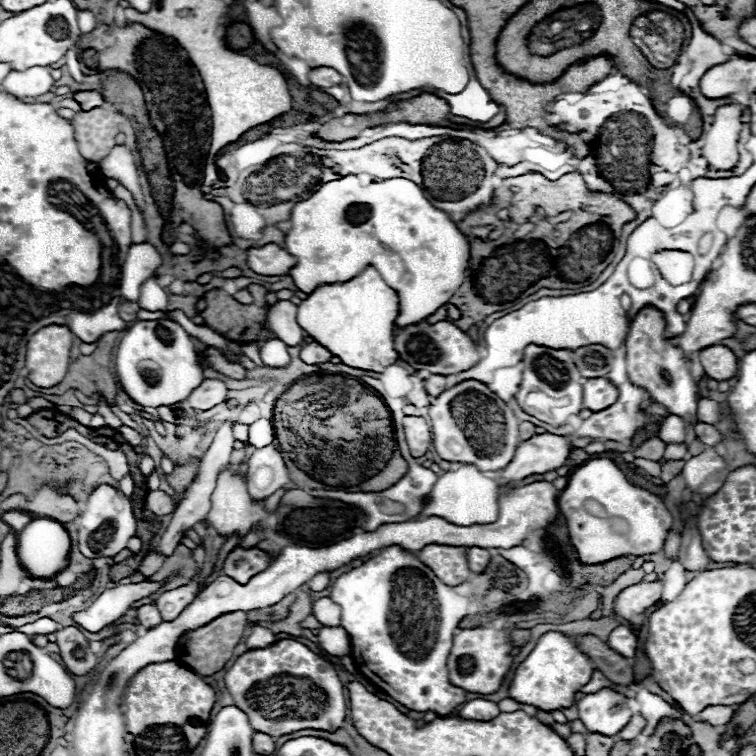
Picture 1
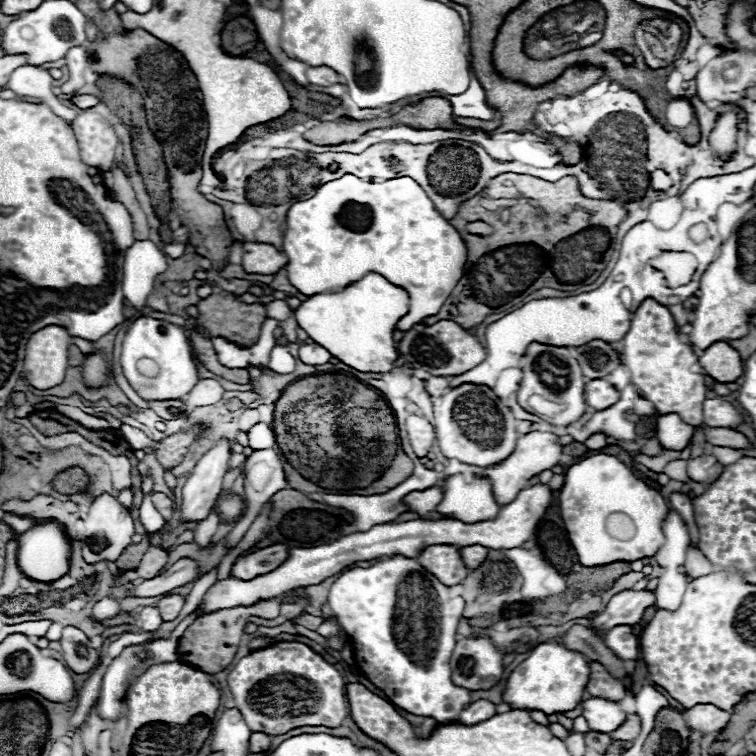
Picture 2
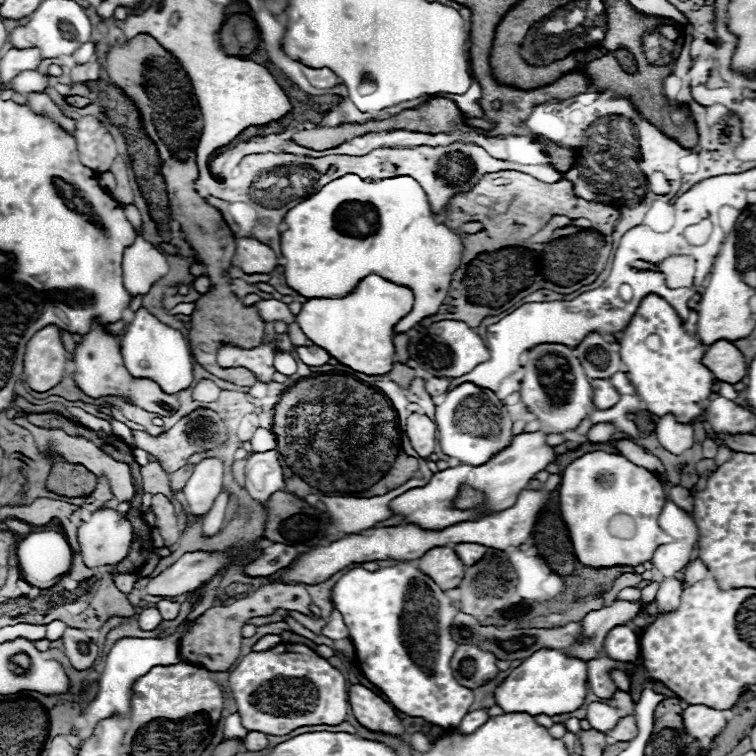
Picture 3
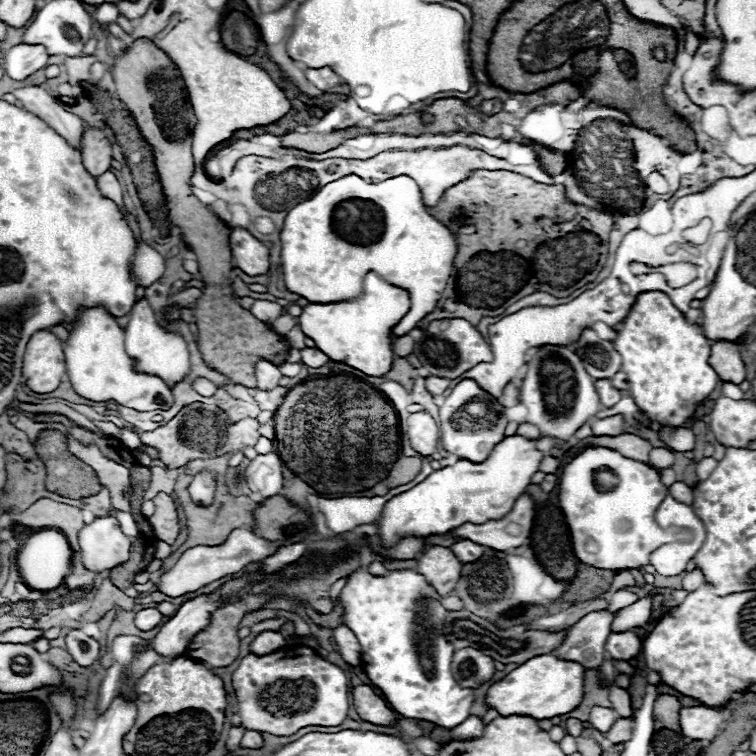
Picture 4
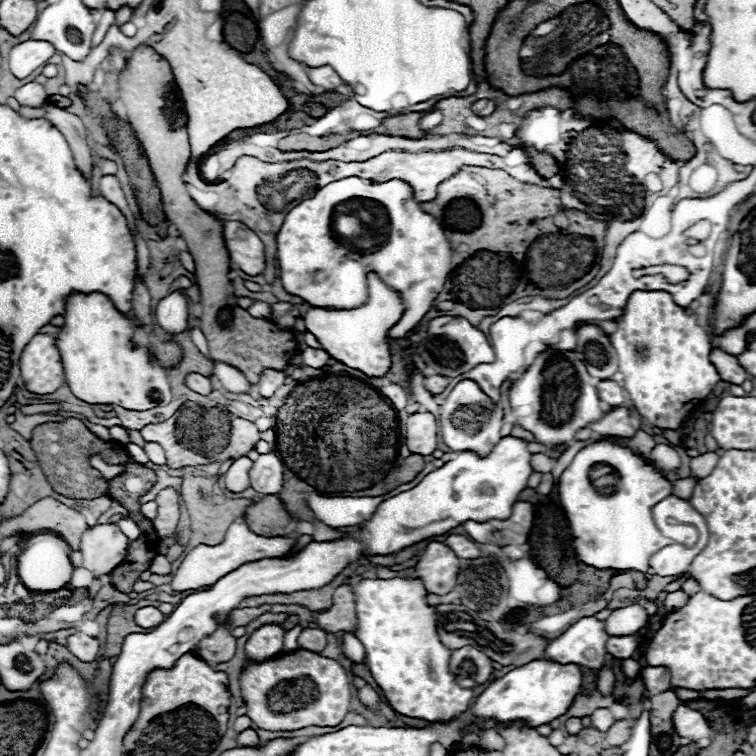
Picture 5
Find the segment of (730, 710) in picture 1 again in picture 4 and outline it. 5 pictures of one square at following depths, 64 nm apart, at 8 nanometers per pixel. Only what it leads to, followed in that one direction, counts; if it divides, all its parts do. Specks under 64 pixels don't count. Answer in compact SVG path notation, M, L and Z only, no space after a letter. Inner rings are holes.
M682 708L678 712L678 722L682 728L682 736L690 740L712 740L726 722L726 710L712 710L712 708Z

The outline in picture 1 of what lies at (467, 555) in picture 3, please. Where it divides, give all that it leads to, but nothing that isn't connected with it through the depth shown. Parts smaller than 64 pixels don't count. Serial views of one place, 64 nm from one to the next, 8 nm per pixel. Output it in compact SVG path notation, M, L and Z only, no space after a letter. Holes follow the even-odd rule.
M470 546L466 550L466 558L468 558L468 564L470 564L470 570L480 574L484 572L484 568L488 566L490 562L490 552L486 548L478 548L478 546Z

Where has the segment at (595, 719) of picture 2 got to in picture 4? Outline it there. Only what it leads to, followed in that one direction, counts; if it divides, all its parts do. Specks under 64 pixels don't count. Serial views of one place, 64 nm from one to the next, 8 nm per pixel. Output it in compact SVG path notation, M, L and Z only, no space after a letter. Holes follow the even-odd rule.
M594 706L594 708L590 710L588 722L590 722L596 730L600 730L600 732L608 732L608 730L612 728L612 724L616 722L616 716L614 716L614 712L612 712L610 708Z

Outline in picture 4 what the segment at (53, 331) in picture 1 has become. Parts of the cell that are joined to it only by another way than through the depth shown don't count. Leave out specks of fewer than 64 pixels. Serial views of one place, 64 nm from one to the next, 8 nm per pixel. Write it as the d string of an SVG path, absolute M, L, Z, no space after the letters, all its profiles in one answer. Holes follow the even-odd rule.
M46 330L36 332L26 346L22 358L22 376L32 392L46 394L60 386L66 378L62 342Z

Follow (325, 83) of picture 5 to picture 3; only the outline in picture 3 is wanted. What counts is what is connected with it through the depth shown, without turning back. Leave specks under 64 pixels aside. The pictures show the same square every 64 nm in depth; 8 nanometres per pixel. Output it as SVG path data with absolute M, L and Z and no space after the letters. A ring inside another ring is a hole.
M304 68L304 74L310 80L310 84L320 90L328 90L342 82L330 68Z

